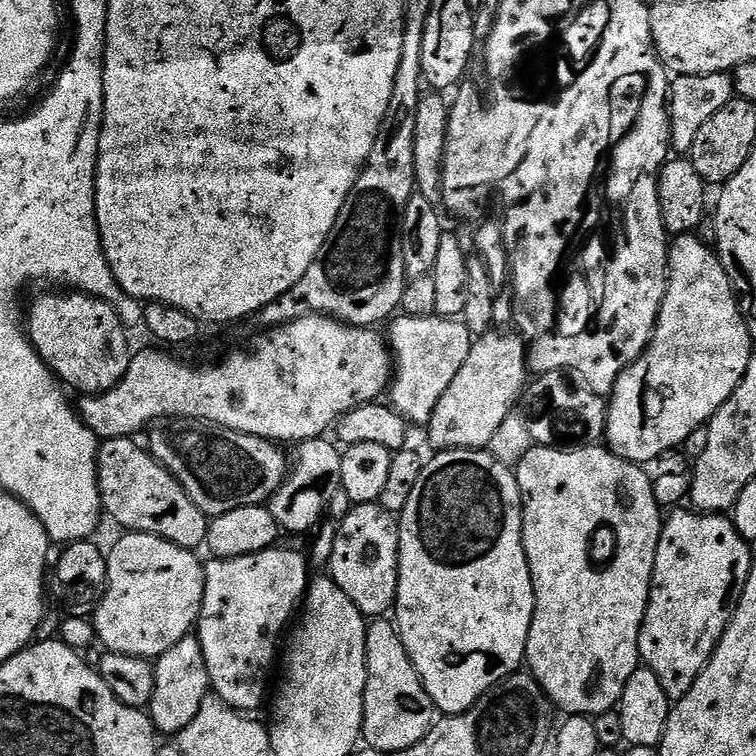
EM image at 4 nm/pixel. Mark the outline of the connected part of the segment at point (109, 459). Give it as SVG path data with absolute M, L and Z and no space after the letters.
M114 438L101 443L96 465L103 511L129 532L154 534L183 548L203 549L208 539L209 517L194 506L174 474L166 471L147 447L139 448L136 442L132 438Z

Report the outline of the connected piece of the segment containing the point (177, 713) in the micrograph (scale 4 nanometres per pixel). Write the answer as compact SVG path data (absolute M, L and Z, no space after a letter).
M195 634L184 636L170 650L166 650L162 655L155 657L154 690L152 691L152 703L150 705L150 715L152 725L157 733L172 738L190 726L194 722L194 714L202 706L202 702L210 695L210 685L208 683L208 671L206 670L206 654L202 654L200 637Z

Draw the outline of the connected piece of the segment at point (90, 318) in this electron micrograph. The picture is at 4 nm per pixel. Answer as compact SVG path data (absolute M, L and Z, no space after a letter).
M56 290L60 292L44 292L41 296L36 296L32 300L32 305L27 305L26 308L26 331L32 345L39 352L41 358L46 362L46 366L56 376L56 379L63 382L69 389L77 388L77 393L80 394L95 394L98 392L105 392L110 390L114 385L126 374L126 370L130 366L132 357L134 355L134 348L128 345L128 336L130 336L129 329L125 328L123 320L120 319L119 314L111 304L100 300L96 296L87 296L85 292L77 292L75 290Z

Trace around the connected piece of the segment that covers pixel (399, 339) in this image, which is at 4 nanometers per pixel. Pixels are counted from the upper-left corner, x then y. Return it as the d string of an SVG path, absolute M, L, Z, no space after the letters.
M400 314L391 324L392 329L386 332L394 361L394 375L390 381L391 407L401 412L409 425L426 426L434 414L434 406L438 406L438 398L446 394L458 370L462 370L462 362L466 362L470 354L474 337L460 318Z

